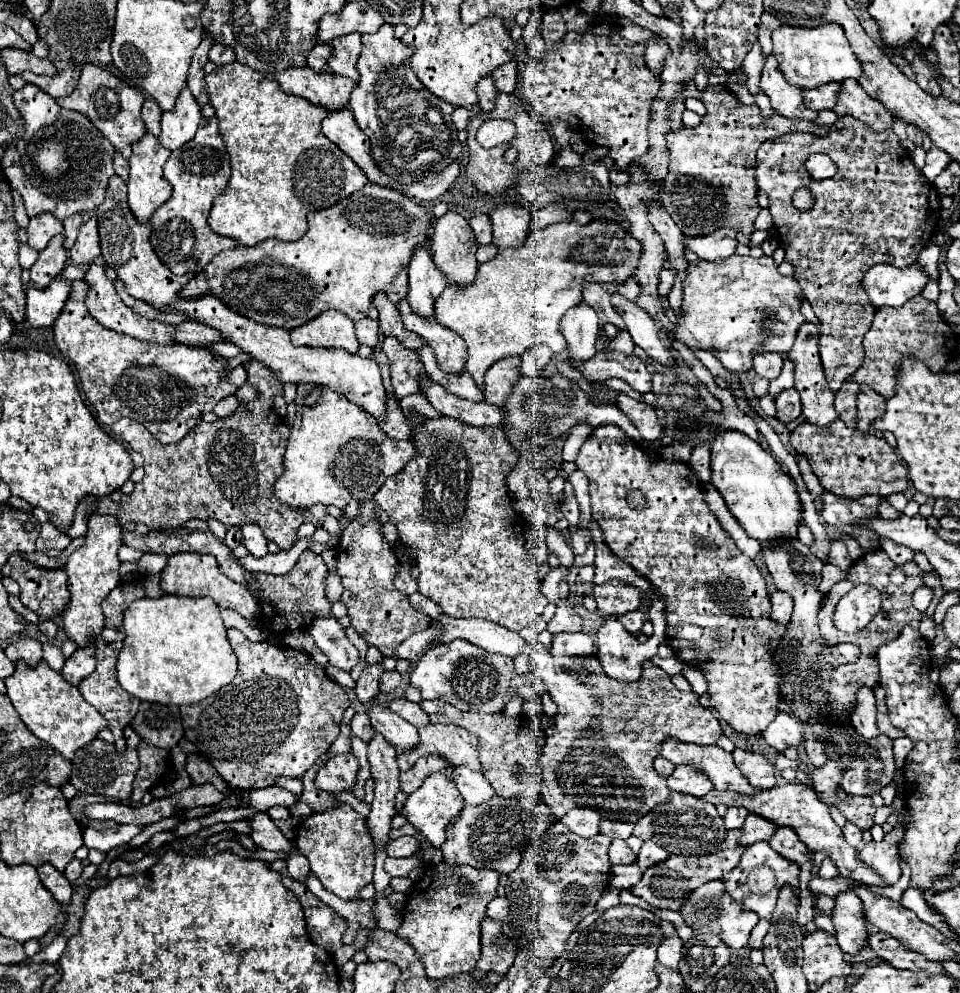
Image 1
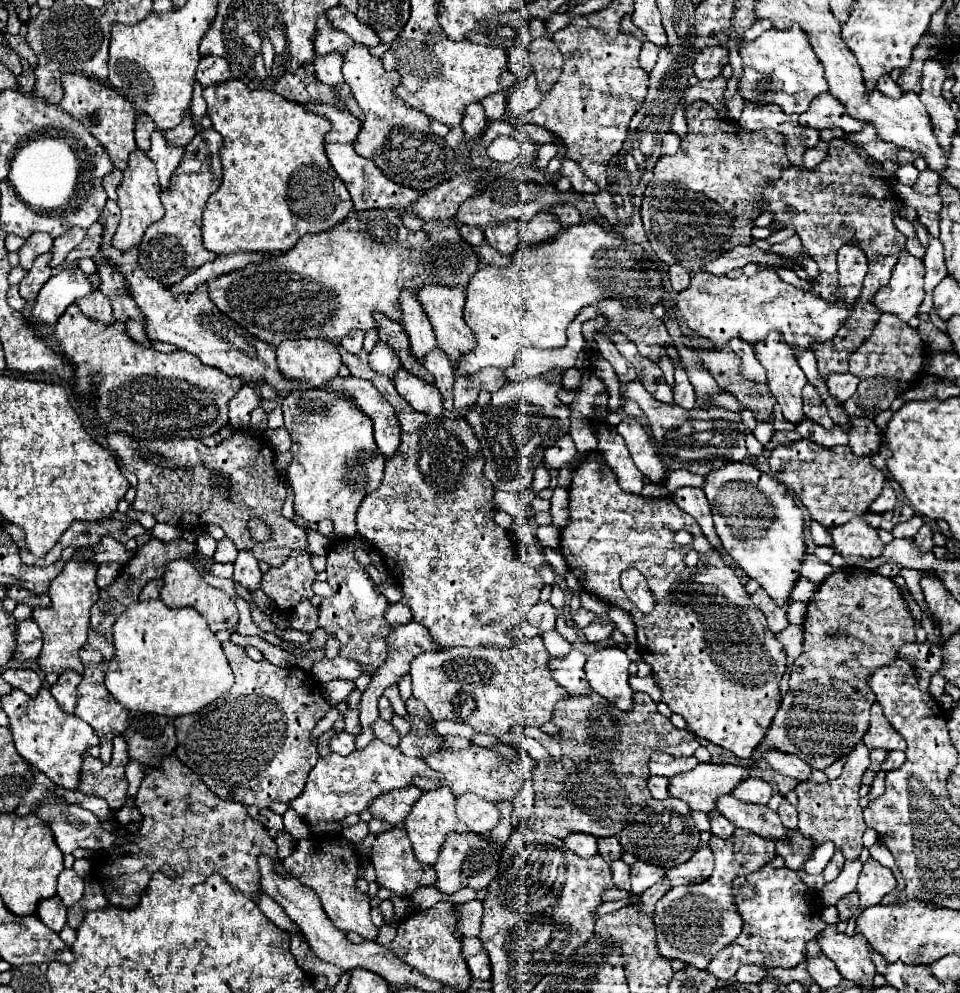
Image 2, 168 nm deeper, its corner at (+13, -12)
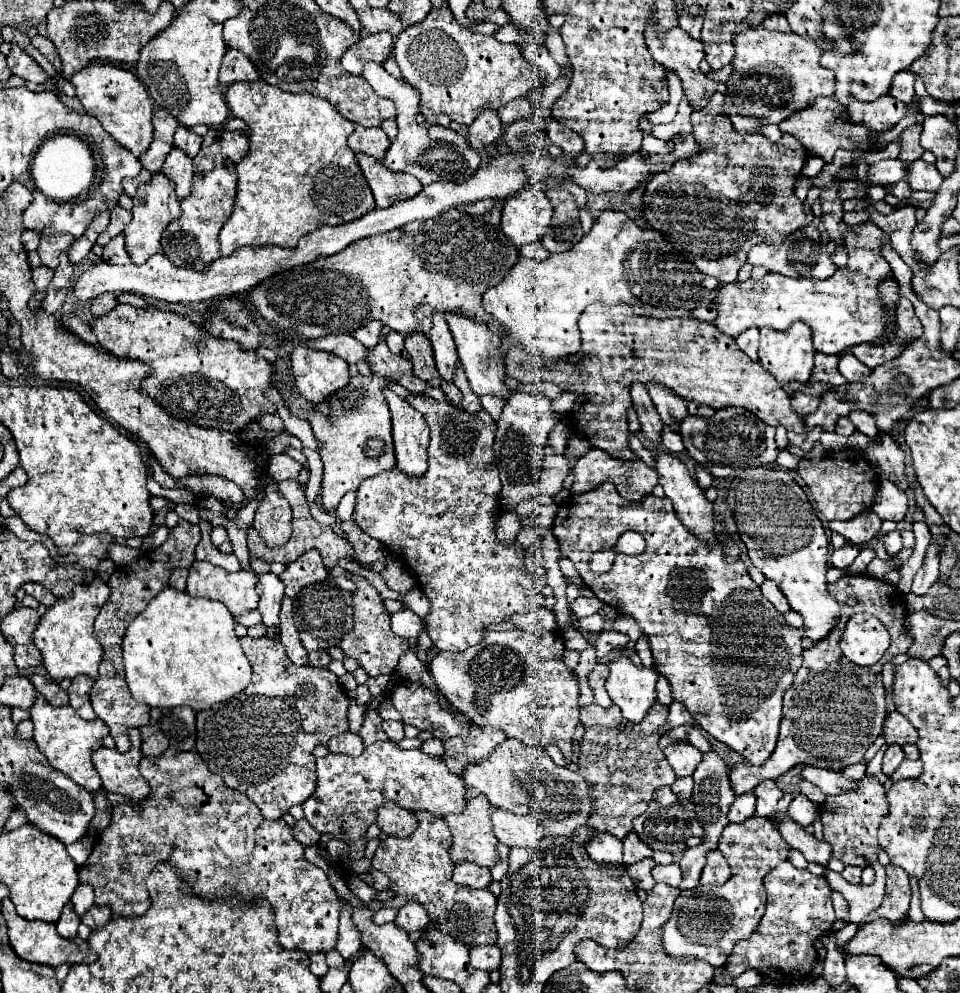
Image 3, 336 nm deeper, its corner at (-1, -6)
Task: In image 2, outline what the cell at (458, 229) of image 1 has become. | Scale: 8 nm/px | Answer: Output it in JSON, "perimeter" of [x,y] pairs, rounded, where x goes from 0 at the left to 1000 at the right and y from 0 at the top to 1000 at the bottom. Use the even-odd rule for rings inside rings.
{"perimeter":[[[443,288],[434,296],[434,302],[439,304],[445,320],[451,326],[451,332],[453,332],[457,350],[468,359],[468,363],[472,367],[472,373],[474,373],[476,367],[478,367],[478,361],[482,359],[482,354],[489,354],[495,348],[495,338],[493,338],[491,330],[482,322],[484,292],[482,290],[461,290],[461,288]]]}

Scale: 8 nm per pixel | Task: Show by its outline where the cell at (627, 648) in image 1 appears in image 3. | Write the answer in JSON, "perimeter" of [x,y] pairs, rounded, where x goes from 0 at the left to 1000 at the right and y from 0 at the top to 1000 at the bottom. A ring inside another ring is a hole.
{"perimeter":[[[647,661],[634,667],[630,693],[655,727],[668,727],[682,707],[682,687],[684,677],[680,673],[664,673],[653,661]]]}

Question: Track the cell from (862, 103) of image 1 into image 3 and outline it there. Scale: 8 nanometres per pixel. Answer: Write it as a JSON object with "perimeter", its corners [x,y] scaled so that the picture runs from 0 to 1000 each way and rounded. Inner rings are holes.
{"perimeter":[[[953,125],[941,131],[936,161],[941,161],[941,163],[953,163],[953,161],[959,159],[961,147],[957,145],[957,135],[959,135],[959,127],[953,127]]]}

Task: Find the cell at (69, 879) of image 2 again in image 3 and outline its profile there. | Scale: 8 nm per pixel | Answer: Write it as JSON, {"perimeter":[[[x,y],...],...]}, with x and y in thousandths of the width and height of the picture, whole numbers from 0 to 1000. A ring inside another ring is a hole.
{"perimeter":[[[84,888],[84,890],[78,894],[76,904],[74,904],[76,914],[78,914],[78,918],[80,918],[82,922],[86,922],[86,920],[97,912],[97,906],[99,906],[97,894],[95,894],[95,890],[91,890],[91,888]]]}

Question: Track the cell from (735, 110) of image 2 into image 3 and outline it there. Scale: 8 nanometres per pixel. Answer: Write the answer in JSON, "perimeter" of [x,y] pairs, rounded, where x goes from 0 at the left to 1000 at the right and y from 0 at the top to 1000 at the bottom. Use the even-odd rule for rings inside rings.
{"perimeter":[[[676,20],[674,26],[672,26],[672,42],[674,42],[676,50],[678,50],[678,56],[680,56],[686,64],[691,64],[691,66],[695,66],[695,68],[699,68],[699,70],[705,73],[705,77],[709,79],[714,97],[716,97],[718,105],[720,105],[724,111],[726,111],[726,109],[732,109],[745,93],[751,93],[754,96],[757,95],[757,87],[754,84],[739,81],[739,79],[728,70],[728,62],[734,58],[734,54],[732,54],[732,42],[722,40],[722,38],[720,38],[718,34],[714,34],[707,26],[699,28],[697,32],[689,32],[686,24],[684,24],[682,20]]]}

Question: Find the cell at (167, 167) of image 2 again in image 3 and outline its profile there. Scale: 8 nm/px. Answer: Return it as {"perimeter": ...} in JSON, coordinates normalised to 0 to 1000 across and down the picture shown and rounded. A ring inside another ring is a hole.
{"perimeter":[[[180,147],[174,155],[170,169],[170,175],[174,175],[182,183],[182,191],[186,199],[193,199],[199,193],[199,181],[201,181],[201,165],[195,155],[191,155],[189,149]]]}

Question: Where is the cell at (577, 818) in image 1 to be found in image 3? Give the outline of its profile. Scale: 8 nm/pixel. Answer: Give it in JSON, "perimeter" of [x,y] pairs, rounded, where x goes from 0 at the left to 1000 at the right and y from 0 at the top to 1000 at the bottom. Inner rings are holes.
{"perimeter":[[[628,838],[628,840],[622,840],[611,852],[611,860],[628,870],[628,868],[647,868],[647,846],[643,846],[641,842]]]}

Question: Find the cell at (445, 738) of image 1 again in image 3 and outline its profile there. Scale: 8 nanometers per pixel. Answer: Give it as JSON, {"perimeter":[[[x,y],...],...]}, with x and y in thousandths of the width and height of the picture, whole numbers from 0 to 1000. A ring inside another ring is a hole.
{"perimeter":[[[528,743],[507,763],[484,771],[482,785],[486,806],[495,804],[497,800],[505,800],[514,812],[532,816],[536,820],[557,820],[561,826],[589,828],[586,840],[591,842],[597,832],[607,830],[616,818],[611,788],[605,779],[580,771],[566,757],[566,753],[547,751],[536,743]]]}

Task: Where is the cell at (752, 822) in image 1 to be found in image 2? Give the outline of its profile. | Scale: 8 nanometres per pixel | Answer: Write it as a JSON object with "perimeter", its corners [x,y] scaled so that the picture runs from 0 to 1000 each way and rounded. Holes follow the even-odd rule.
{"perimeter":[[[766,834],[759,844],[741,842],[739,854],[745,860],[745,876],[739,886],[724,892],[705,892],[695,898],[682,912],[682,951],[695,967],[709,967],[716,973],[734,977],[741,965],[759,953],[774,937],[772,920],[764,902],[764,884],[789,878],[809,862],[807,850],[774,834]]]}

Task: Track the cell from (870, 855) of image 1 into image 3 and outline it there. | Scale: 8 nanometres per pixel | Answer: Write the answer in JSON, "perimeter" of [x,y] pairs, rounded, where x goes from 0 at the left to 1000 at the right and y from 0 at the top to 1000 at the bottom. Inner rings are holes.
{"perimeter":[[[926,870],[924,874],[924,896],[922,896],[922,904],[918,908],[918,912],[914,916],[909,916],[901,926],[914,926],[914,924],[924,924],[930,928],[936,928],[945,922],[947,916],[947,908],[949,908],[949,892],[947,892],[947,884],[943,880],[941,874]]]}

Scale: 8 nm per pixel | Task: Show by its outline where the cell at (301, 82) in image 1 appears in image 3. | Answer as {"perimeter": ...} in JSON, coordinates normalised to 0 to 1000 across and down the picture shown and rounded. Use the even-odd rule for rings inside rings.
{"perimeter":[[[370,123],[370,131],[364,137],[364,147],[368,149],[368,153],[378,153],[378,155],[384,155],[384,157],[391,157],[393,161],[397,161],[403,151],[403,145],[407,145],[407,143],[405,143],[403,135],[399,133],[399,129],[395,129],[395,127],[380,129]]]}

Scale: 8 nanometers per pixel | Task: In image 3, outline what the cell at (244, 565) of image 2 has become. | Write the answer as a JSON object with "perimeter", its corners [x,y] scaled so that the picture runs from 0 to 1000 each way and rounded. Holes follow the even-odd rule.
{"perimeter":[[[274,576],[274,578],[270,578],[270,586],[268,586],[266,594],[270,598],[268,614],[272,616],[276,630],[289,630],[291,628],[291,612],[293,612],[295,594],[297,594],[295,586],[284,576]]]}

